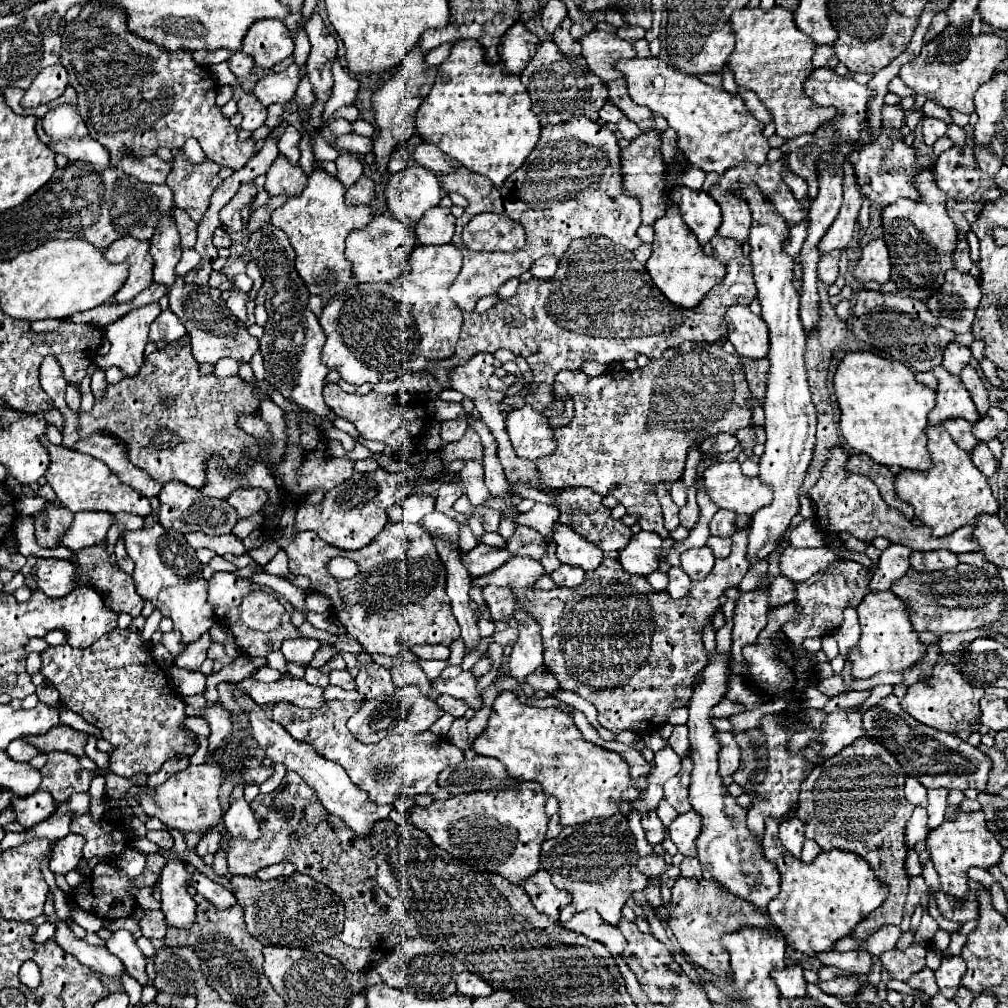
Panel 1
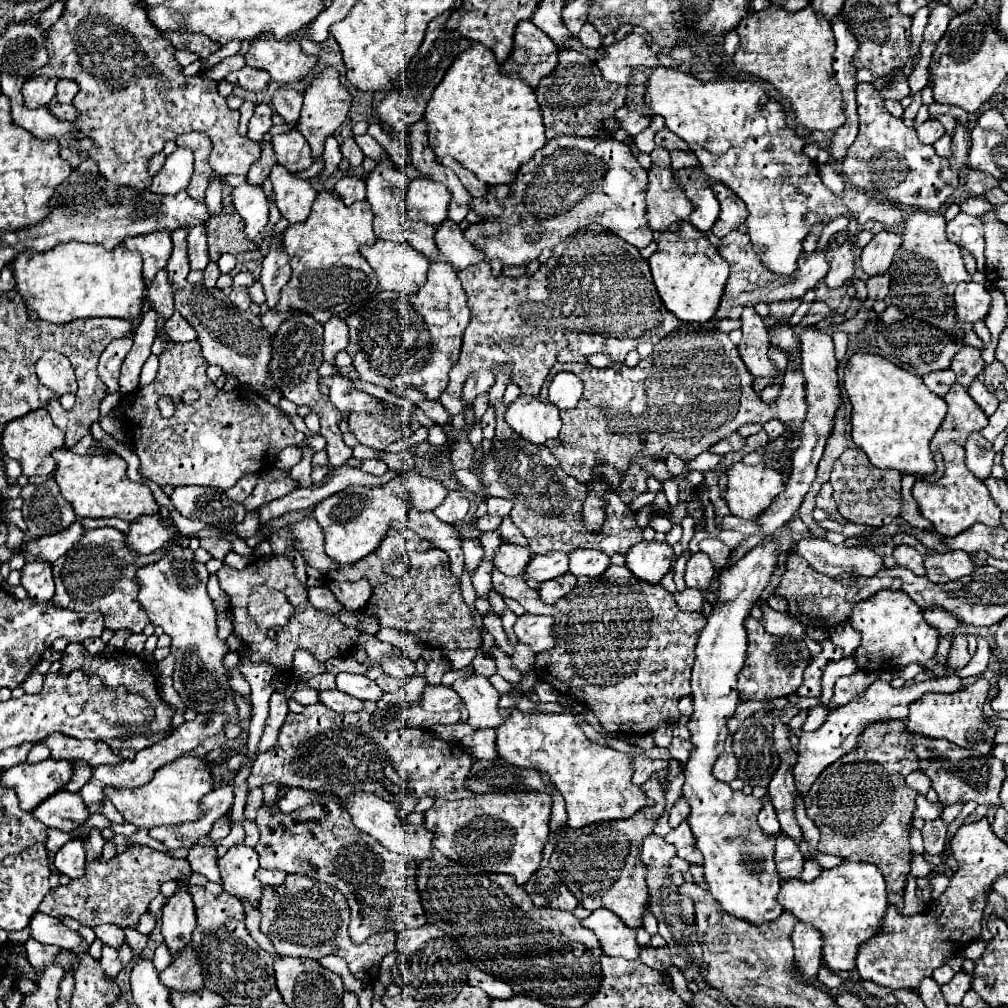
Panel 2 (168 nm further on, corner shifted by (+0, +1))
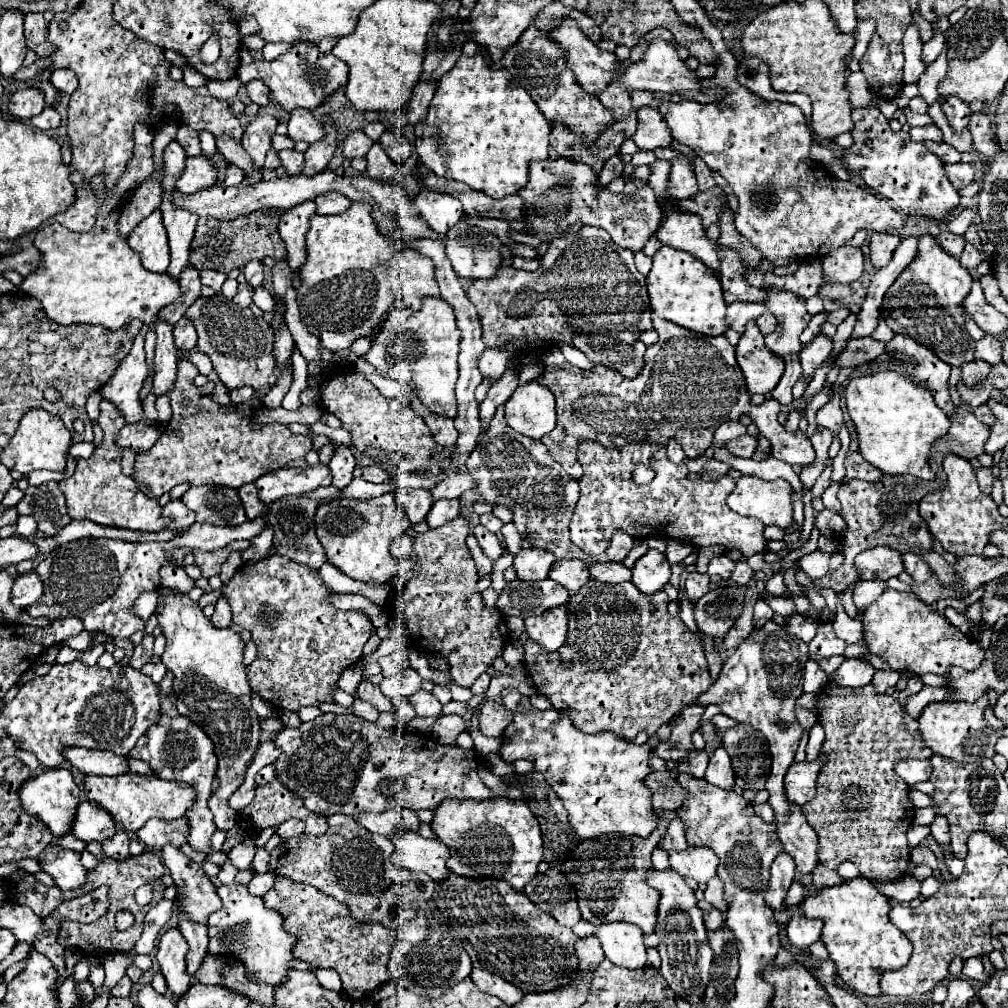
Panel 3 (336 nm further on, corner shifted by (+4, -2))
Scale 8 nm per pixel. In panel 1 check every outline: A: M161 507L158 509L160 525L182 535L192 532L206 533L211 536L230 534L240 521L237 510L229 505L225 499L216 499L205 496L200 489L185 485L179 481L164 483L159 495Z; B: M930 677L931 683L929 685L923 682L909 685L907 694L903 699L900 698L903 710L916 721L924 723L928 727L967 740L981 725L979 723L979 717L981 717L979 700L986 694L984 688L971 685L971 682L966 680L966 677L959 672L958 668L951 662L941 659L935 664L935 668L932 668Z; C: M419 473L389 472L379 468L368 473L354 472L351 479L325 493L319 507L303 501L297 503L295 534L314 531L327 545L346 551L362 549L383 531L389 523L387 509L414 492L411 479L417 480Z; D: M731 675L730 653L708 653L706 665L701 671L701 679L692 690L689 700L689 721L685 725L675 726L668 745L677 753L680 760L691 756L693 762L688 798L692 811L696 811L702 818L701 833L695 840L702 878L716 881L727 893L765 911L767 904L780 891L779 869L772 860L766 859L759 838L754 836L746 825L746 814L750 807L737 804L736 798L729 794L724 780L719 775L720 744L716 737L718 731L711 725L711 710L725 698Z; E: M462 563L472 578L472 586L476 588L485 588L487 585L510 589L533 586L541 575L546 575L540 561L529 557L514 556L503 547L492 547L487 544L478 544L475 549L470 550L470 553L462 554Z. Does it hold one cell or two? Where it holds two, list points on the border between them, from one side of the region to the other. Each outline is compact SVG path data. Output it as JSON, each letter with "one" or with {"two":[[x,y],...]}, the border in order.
{"A":"one","B":"one","C":"one","D":{"two":[[686,724],[688,740],[690,755]]},"E":{"two":[[513,555],[505,564],[493,572],[472,578]]}}

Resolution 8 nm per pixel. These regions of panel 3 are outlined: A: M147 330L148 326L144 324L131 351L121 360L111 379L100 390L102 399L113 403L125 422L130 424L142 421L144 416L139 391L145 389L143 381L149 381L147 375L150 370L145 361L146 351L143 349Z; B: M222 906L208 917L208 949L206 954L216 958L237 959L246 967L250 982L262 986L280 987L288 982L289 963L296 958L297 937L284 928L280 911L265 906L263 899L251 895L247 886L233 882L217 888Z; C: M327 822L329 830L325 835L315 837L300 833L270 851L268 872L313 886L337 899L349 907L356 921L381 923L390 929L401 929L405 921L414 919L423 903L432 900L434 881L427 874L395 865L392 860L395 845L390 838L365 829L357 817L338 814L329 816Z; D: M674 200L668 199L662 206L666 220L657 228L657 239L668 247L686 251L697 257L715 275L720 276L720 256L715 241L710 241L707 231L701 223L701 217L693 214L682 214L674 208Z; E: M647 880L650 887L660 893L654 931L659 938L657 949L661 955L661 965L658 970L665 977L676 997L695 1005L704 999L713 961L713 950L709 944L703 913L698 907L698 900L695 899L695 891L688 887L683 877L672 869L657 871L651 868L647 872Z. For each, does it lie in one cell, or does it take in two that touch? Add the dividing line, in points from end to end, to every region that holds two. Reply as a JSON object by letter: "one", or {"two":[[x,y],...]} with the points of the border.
{"A":"one","B":"one","C":"one","D":"one","E":"one"}

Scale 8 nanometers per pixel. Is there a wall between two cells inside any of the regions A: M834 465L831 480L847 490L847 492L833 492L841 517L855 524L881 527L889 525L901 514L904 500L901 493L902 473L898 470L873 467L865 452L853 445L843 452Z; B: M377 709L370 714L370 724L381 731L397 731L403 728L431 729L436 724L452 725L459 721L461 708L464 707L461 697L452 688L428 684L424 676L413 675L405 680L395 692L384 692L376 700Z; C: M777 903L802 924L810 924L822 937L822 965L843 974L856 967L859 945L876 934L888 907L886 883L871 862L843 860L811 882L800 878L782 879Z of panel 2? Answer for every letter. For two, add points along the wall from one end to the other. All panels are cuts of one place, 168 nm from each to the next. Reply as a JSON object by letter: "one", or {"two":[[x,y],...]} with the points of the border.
{"A":"one","B":{"two":[[427,682],[421,693],[421,706],[425,710],[458,711]]},"C":"one"}

